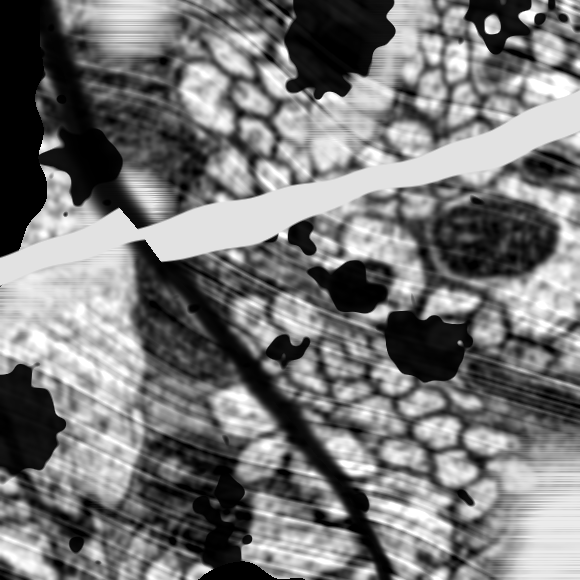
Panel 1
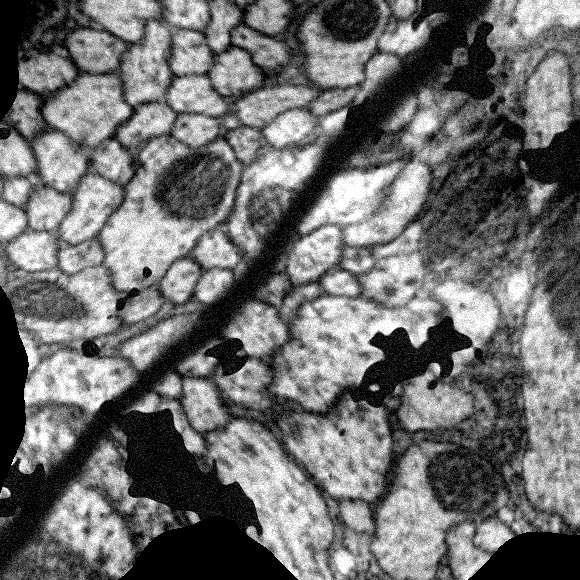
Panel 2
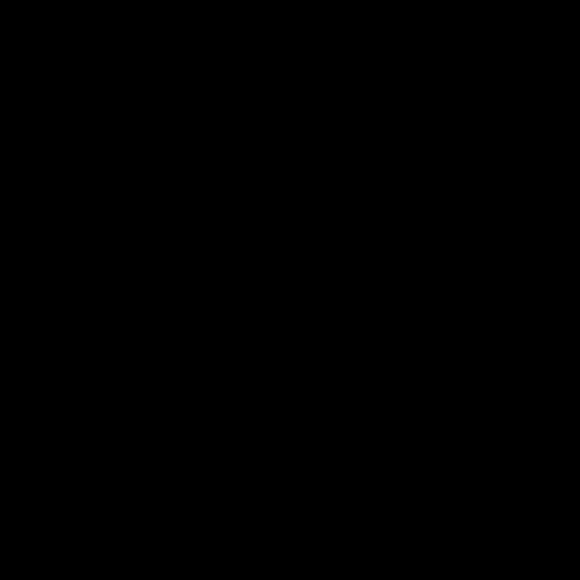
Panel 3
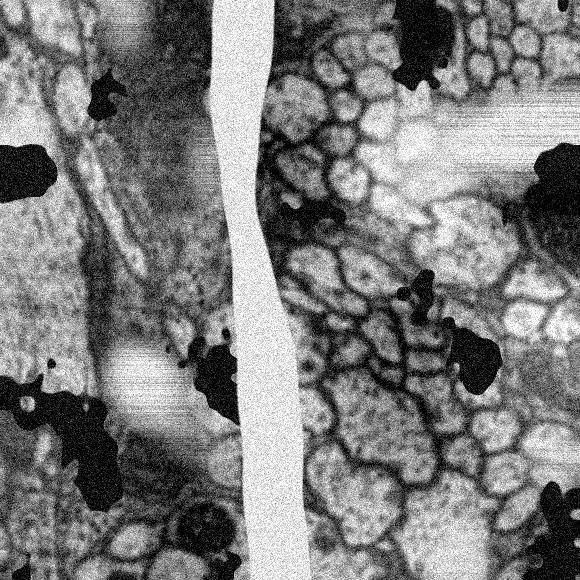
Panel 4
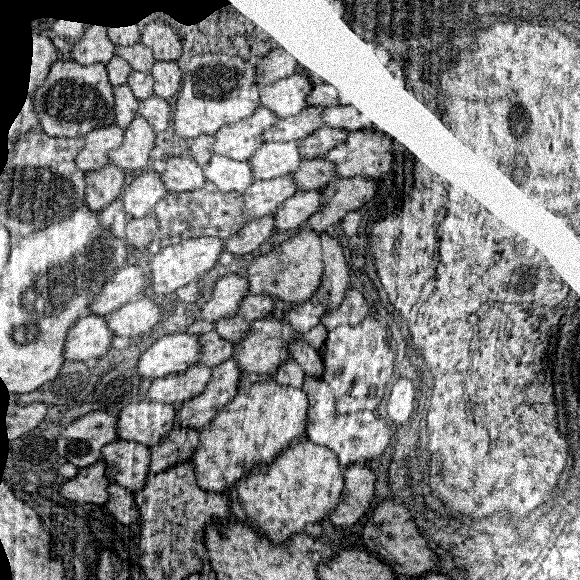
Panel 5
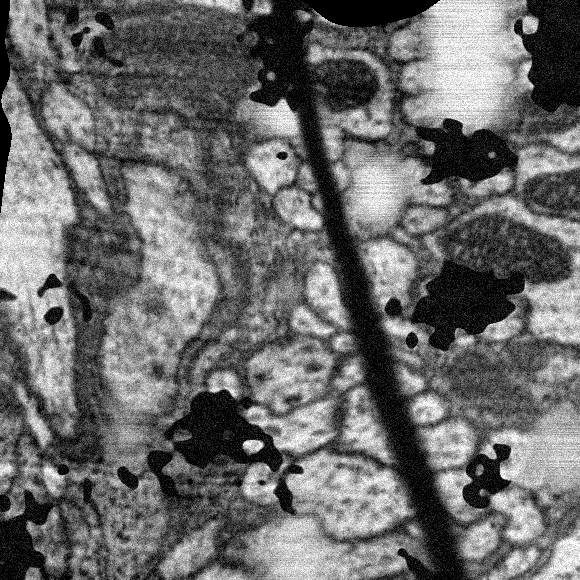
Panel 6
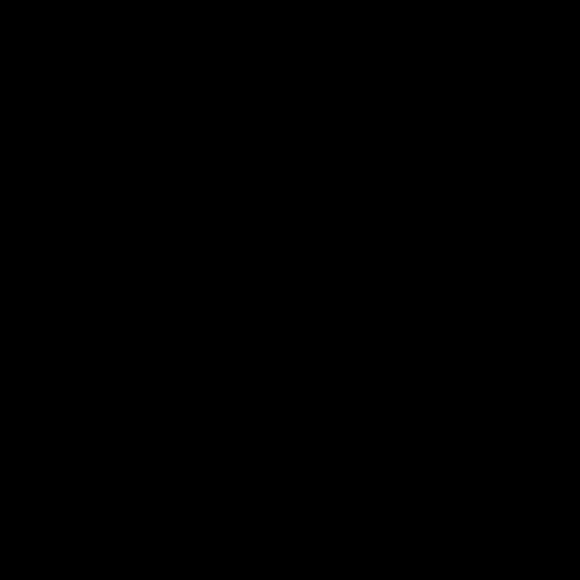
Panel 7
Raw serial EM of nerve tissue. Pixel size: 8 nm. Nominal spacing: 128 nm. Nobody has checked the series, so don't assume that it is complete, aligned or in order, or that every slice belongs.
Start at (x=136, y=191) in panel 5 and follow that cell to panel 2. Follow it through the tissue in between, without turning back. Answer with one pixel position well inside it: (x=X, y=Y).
(x=256, y=109)

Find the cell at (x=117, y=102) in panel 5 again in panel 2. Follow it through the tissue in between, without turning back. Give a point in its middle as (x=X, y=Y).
(x=191, y=55)

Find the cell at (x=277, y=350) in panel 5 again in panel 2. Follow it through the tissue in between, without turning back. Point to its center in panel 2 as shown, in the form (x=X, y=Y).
(x=315, y=254)

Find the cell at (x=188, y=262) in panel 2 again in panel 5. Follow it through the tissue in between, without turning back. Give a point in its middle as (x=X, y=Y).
(x=88, y=339)

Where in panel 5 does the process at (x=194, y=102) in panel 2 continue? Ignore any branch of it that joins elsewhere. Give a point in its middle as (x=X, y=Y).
(x=97, y=145)

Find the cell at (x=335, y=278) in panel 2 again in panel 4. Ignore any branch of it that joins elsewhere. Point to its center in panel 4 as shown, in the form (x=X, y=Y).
(x=350, y=350)

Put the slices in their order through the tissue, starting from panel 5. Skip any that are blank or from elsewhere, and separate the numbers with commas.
5, 6, 4, 1, 2

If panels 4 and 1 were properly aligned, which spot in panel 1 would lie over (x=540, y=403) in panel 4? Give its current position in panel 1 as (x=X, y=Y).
(x=493, y=398)

